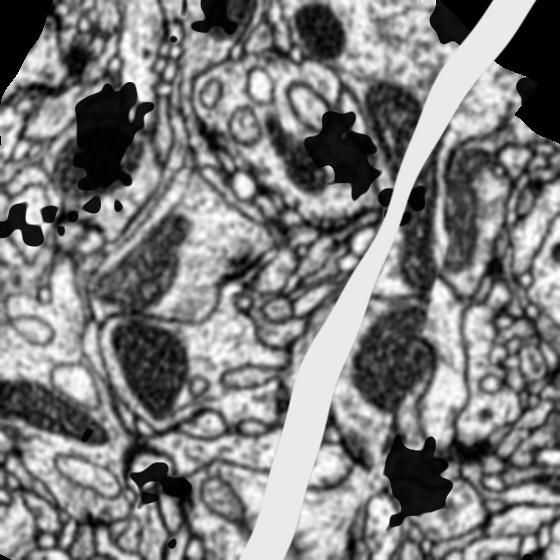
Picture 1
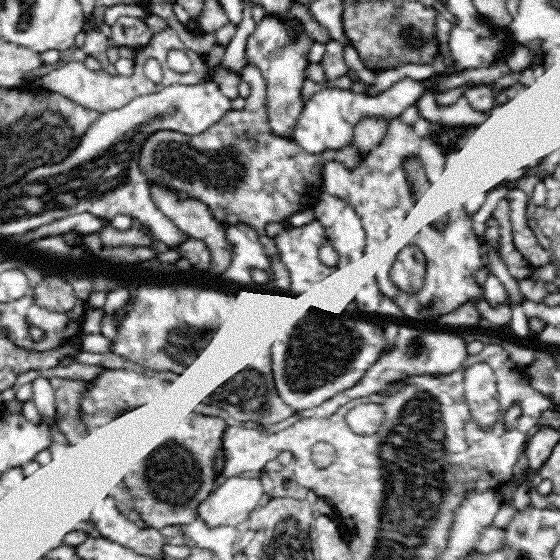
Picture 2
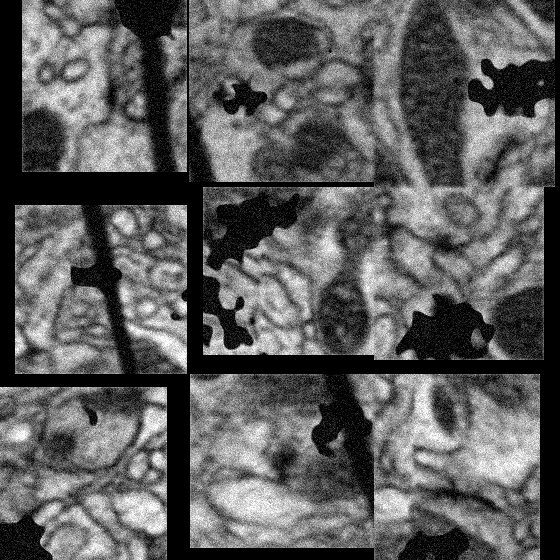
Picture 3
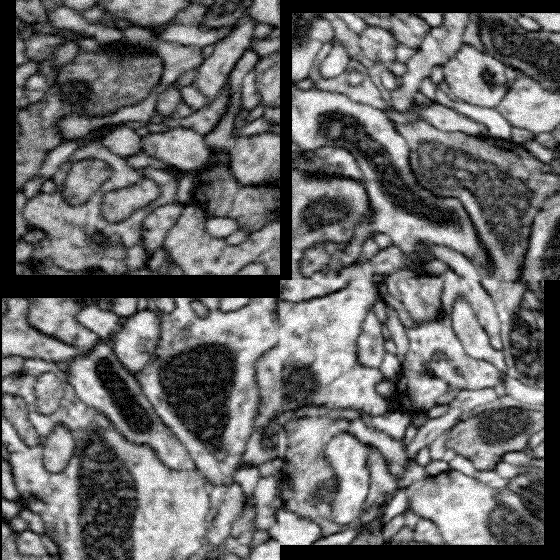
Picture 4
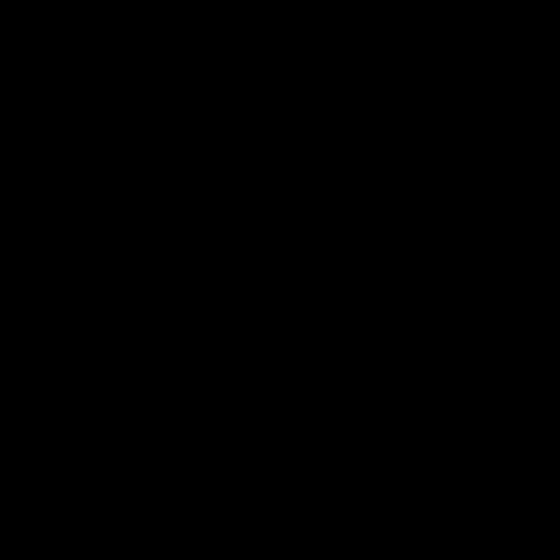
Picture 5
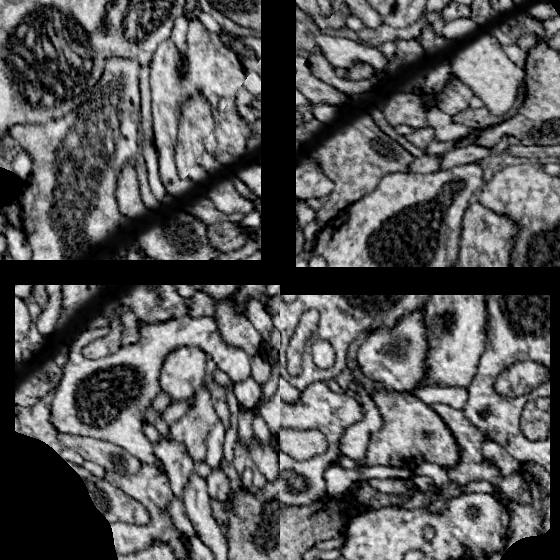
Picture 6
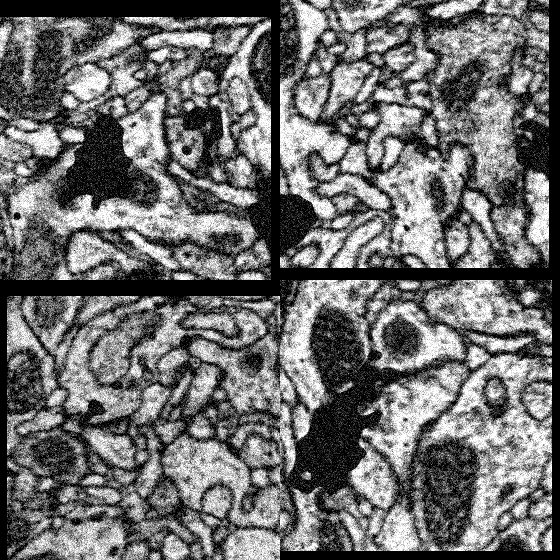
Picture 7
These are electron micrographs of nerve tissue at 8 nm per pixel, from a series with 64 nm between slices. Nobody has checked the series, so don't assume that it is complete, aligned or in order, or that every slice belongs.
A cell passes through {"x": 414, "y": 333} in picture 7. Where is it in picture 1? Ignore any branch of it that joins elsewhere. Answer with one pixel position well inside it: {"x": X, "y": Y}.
{"x": 208, "y": 423}

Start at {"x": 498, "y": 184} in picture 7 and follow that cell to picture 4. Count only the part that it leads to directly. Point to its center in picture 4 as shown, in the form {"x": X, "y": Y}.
{"x": 92, "y": 85}

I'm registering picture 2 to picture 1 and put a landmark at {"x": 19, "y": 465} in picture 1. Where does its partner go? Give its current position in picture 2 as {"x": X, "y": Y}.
{"x": 507, "y": 473}

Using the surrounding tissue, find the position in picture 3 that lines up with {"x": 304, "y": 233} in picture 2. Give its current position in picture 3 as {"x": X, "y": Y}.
{"x": 38, "y": 19}

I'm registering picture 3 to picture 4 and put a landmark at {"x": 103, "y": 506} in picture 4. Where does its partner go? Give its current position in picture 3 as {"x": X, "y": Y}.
{"x": 430, "y": 87}

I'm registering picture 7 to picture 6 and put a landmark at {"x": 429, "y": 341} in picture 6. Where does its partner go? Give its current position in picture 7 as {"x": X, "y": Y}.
{"x": 414, "y": 363}

